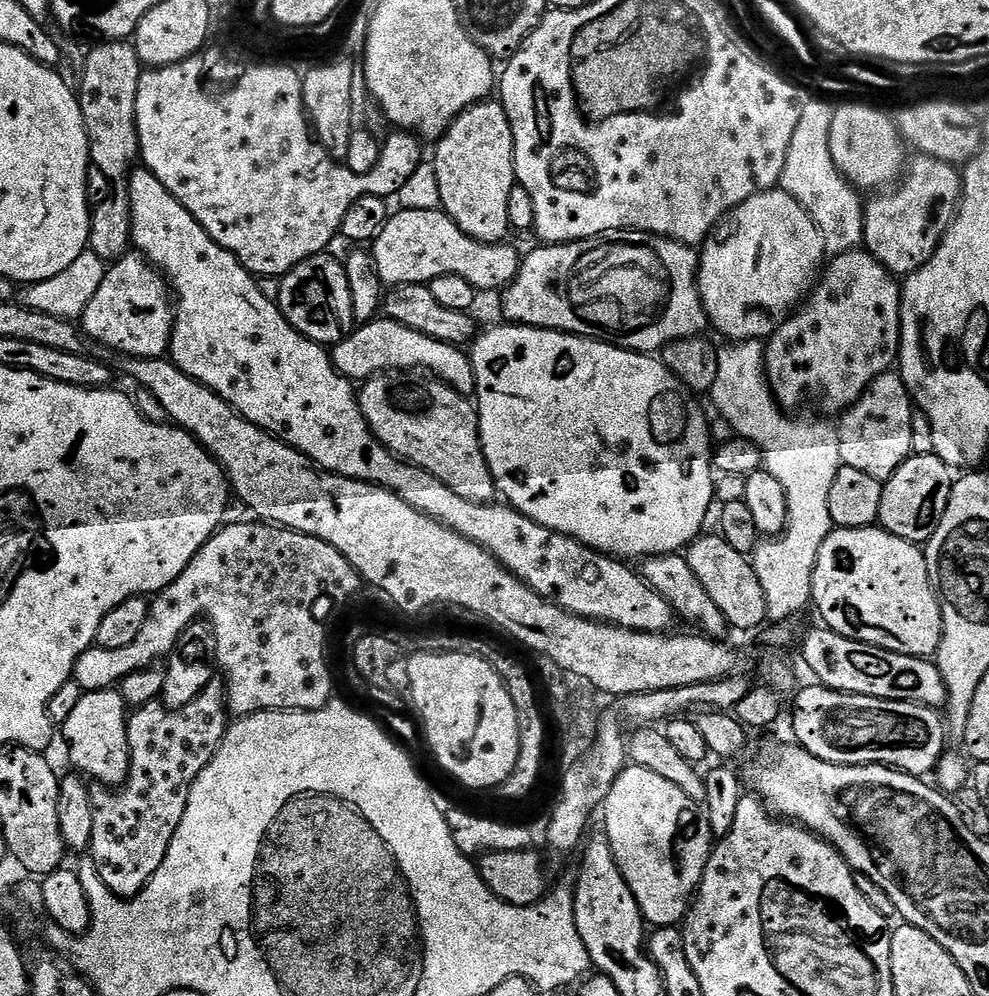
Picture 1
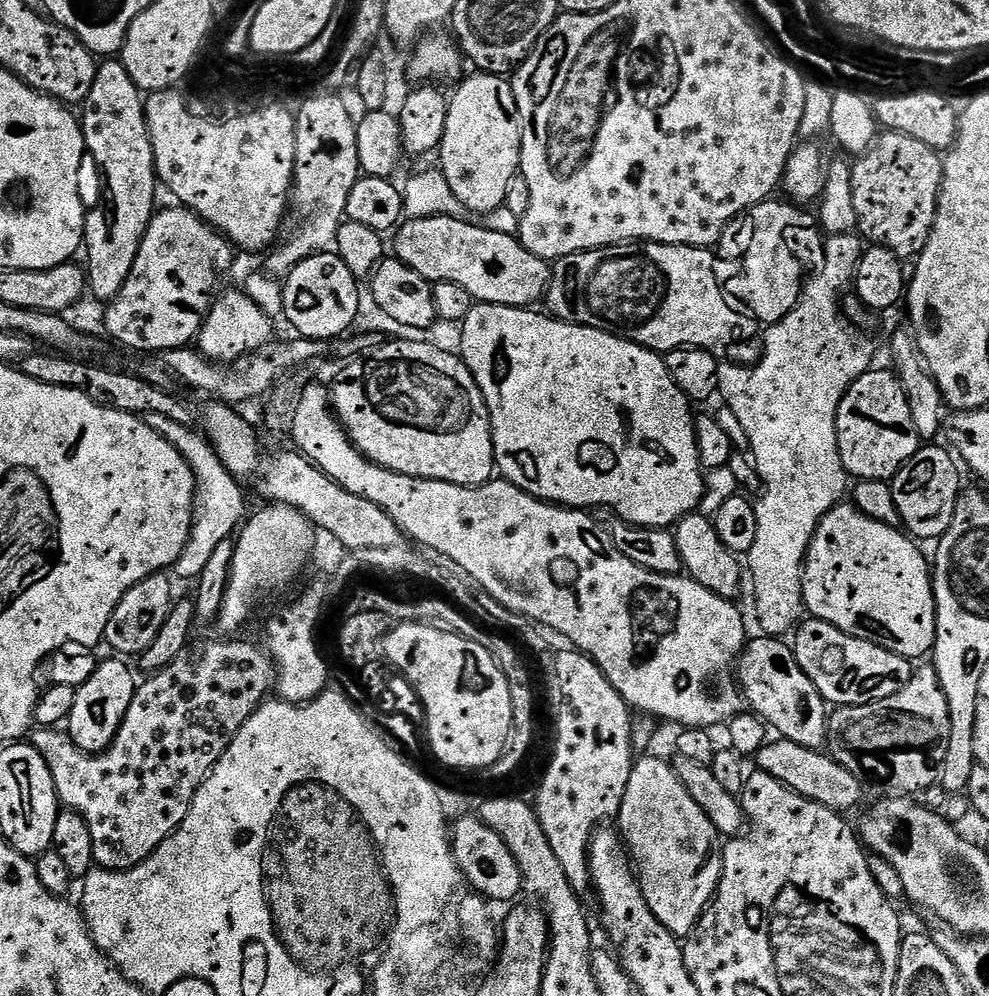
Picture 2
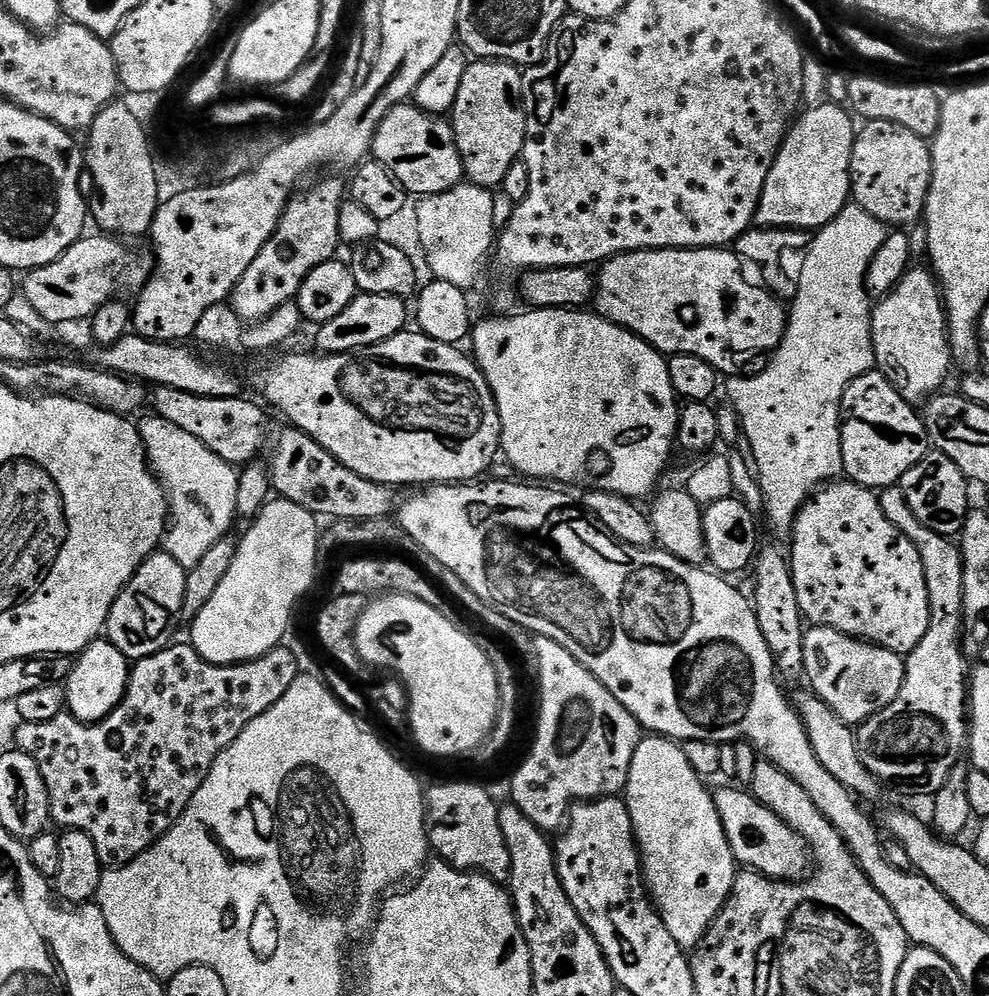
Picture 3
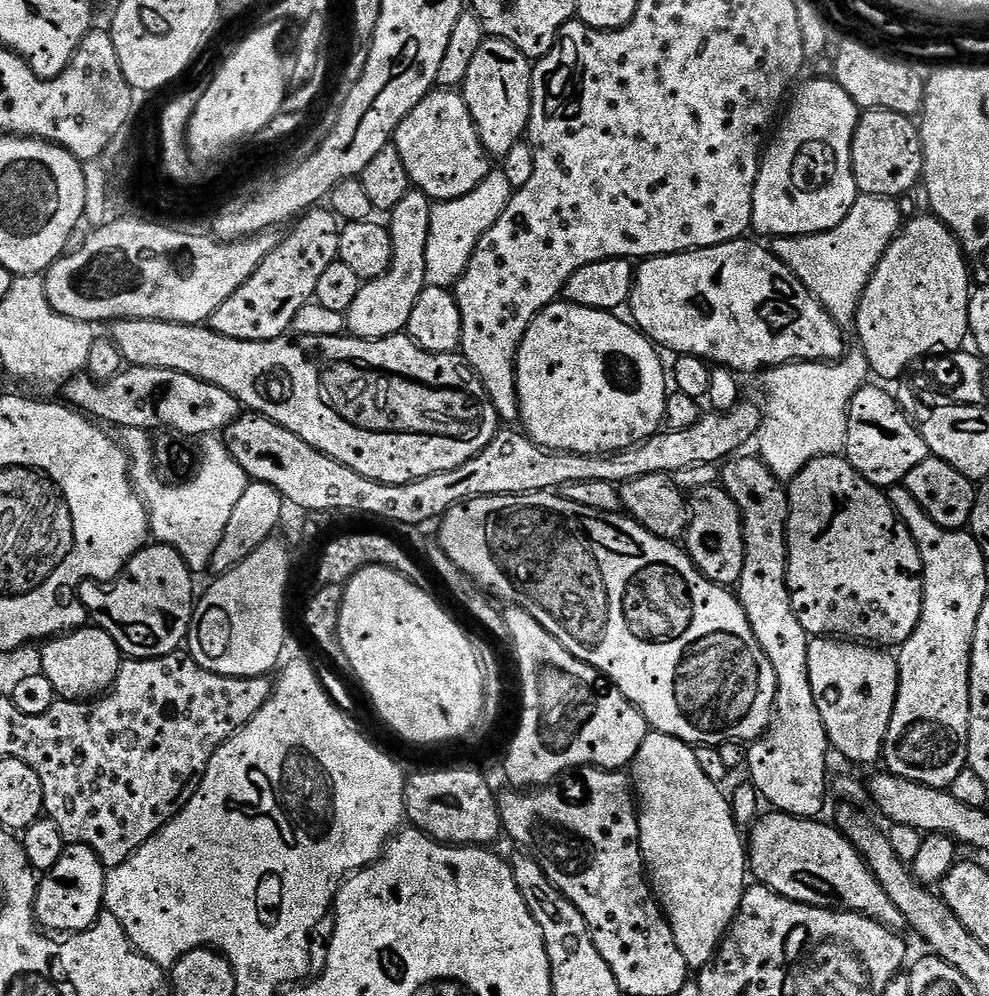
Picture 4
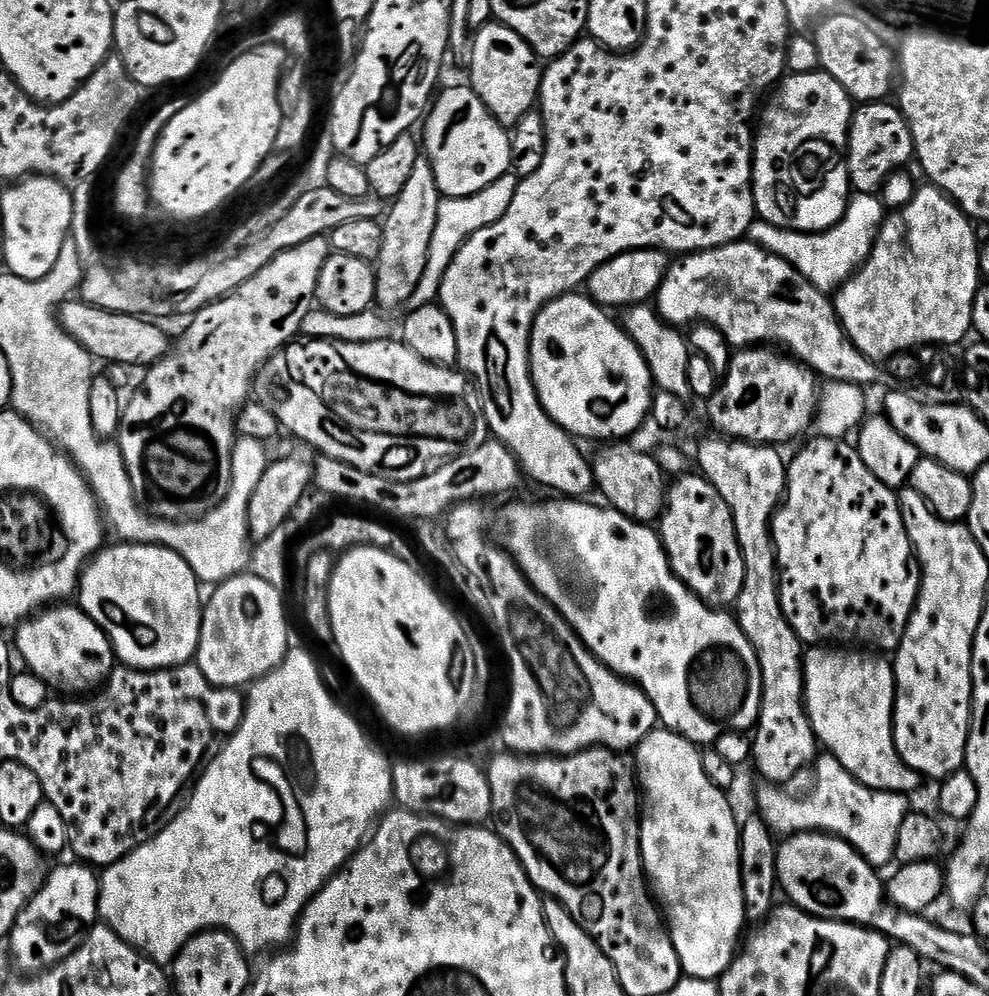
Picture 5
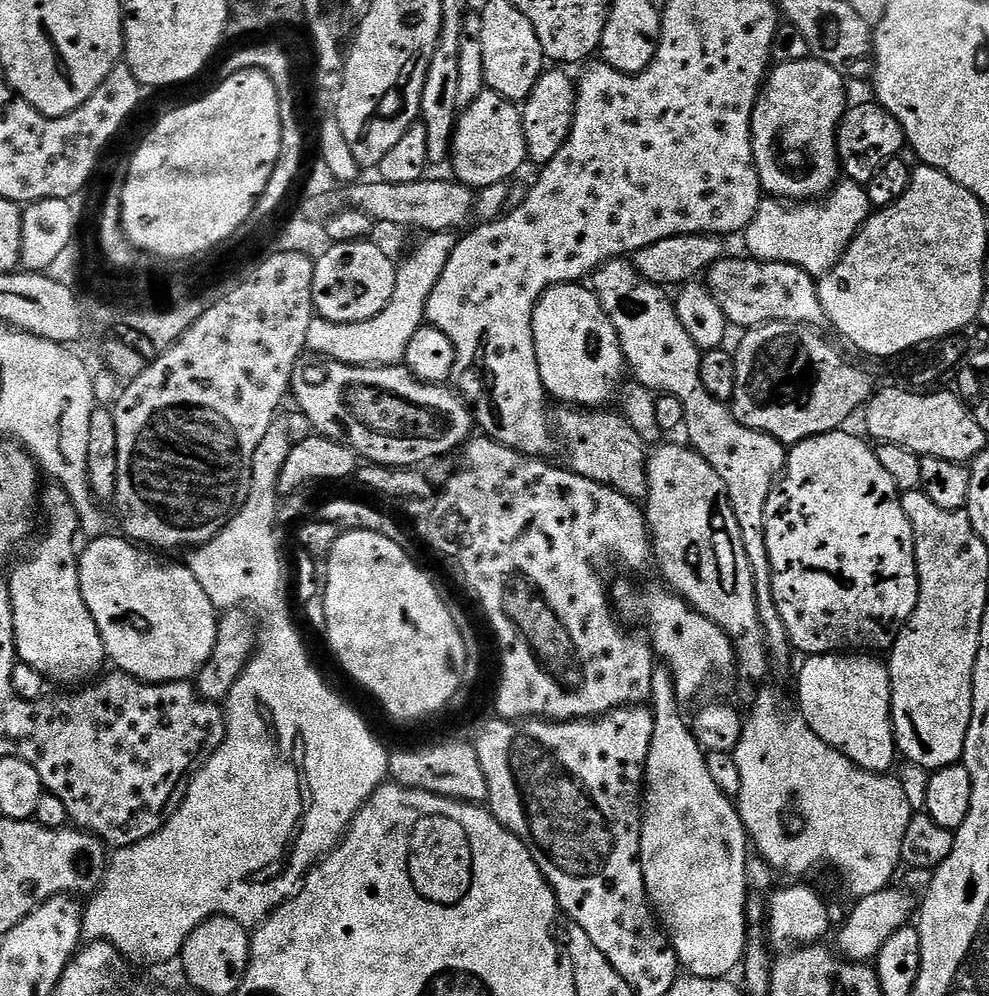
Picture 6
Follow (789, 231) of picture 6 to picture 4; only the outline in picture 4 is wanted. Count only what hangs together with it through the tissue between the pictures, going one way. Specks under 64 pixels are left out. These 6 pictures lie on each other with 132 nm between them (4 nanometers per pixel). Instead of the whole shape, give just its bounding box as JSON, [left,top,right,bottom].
[770,195,901,325]

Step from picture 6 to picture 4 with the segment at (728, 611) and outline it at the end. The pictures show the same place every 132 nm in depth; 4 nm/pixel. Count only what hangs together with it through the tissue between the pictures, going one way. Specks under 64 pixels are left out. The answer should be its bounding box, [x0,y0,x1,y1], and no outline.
[686,484,744,586]

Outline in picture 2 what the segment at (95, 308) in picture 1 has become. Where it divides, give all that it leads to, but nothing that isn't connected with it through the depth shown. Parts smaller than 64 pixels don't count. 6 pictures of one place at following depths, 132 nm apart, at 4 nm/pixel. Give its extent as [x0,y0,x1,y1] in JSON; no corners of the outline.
[105,206,234,354]

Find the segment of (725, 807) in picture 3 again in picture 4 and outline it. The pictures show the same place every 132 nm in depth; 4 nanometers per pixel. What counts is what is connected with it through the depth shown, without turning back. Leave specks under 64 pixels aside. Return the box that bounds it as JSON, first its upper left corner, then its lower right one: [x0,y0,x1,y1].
[746,812,908,928]

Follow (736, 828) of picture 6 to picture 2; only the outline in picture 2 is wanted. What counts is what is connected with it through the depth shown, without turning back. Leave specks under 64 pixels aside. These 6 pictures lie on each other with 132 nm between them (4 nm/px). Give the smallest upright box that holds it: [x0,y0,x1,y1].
[618,754,722,938]

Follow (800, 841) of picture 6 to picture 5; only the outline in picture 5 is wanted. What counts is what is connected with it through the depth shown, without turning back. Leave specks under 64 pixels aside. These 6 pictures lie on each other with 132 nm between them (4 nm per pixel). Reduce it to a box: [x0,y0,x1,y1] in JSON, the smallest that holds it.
[757,754,910,870]

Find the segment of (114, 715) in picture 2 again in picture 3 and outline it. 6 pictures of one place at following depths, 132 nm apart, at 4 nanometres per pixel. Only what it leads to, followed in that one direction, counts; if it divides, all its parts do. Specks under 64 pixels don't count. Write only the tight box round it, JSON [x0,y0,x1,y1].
[67,638,130,724]

